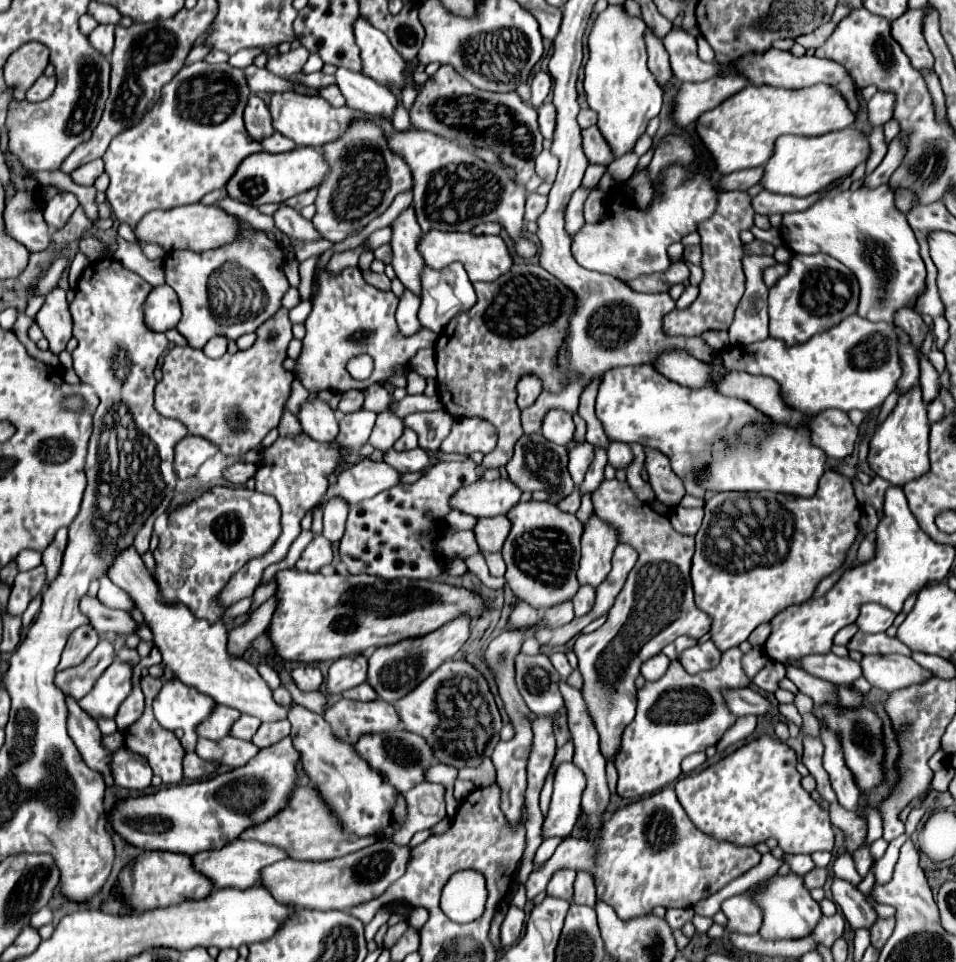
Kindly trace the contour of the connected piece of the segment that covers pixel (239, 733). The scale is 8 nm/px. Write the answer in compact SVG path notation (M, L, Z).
M242 715L242 717L232 725L230 735L232 735L232 737L238 737L238 739L250 741L258 727L260 727L260 721L258 721L256 717L252 717L252 715Z

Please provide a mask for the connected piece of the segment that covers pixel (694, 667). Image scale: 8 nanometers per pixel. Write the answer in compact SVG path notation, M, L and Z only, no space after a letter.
M712 641L698 643L680 655L680 663L688 673L700 673L712 669L718 665L718 661L720 661L720 651Z

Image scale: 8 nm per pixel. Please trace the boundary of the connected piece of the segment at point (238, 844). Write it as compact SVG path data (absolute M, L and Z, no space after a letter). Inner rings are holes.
M236 839L218 851L202 851L202 853L194 855L194 867L200 873L204 873L208 879L212 879L214 887L218 887L218 889L224 889L224 887L244 889L244 887L260 885L262 883L262 869L268 865L274 865L282 859L288 859L288 855L274 845Z

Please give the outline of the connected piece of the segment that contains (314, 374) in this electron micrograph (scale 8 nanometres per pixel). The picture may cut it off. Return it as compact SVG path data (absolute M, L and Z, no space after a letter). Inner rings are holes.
M322 267L314 279L314 295L310 297L310 303L312 311L306 319L306 337L302 339L304 349L298 357L294 375L312 393L320 389L338 393L350 389L362 391L382 377L388 377L392 367L408 363L408 359L414 357L418 349L434 347L438 339L438 335L424 327L414 337L402 337L394 319L398 305L396 295L368 285L358 267L346 267L340 273L330 273L326 267ZM362 353L374 359L374 371L366 381L356 381L350 377L346 363Z

